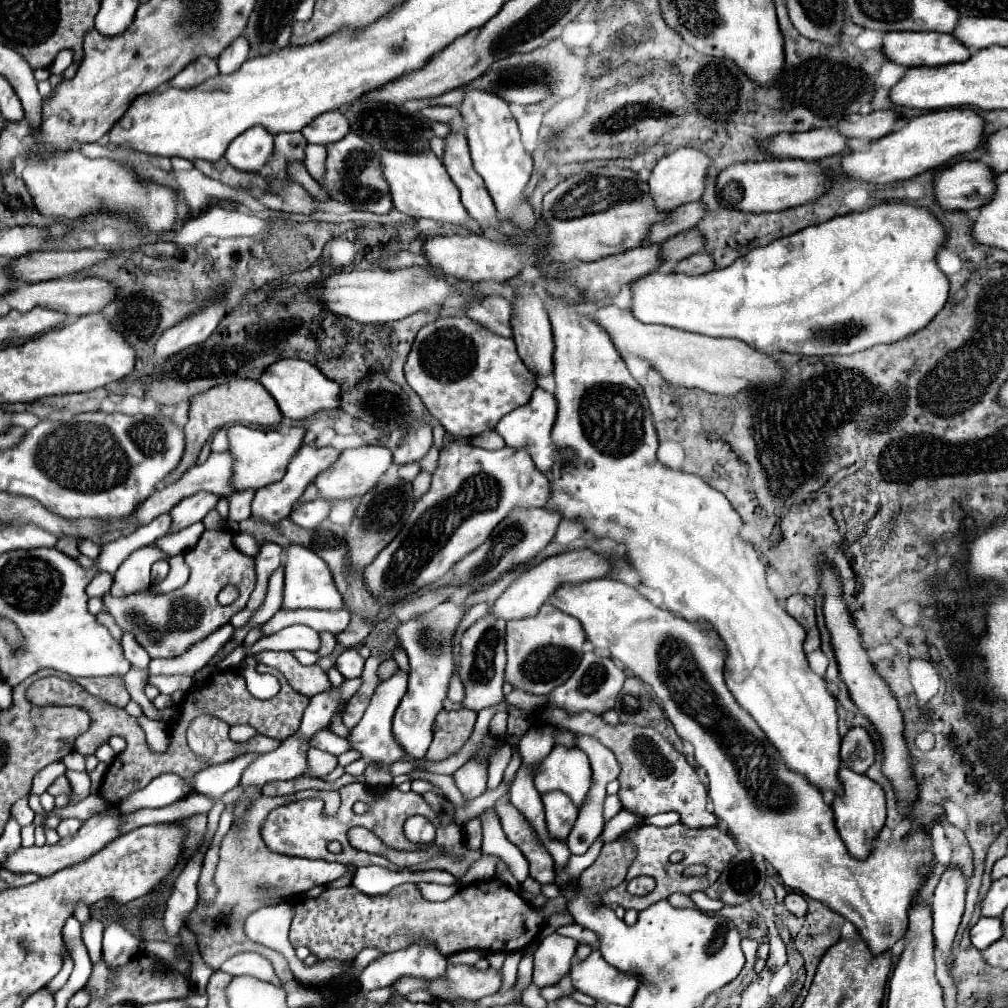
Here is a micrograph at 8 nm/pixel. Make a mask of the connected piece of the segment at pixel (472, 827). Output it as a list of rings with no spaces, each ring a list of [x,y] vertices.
[[[478,817],[470,819],[464,825],[464,835],[466,835],[468,849],[480,849],[480,845],[482,845],[482,821]]]

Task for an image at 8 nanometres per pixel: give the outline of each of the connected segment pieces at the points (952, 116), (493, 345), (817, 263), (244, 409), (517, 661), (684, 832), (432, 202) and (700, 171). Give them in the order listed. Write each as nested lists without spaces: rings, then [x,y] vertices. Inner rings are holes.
[[[940,109],[910,119],[902,129],[874,141],[868,151],[852,151],[842,159],[842,171],[848,177],[870,183],[906,181],[926,171],[934,171],[952,159],[970,153],[982,145],[986,121],[972,109]]]
[[[438,317],[434,323],[422,327],[404,365],[404,373],[408,385],[418,393],[430,415],[456,437],[476,437],[482,431],[494,429],[502,415],[526,405],[536,389],[536,375],[518,357],[514,339],[494,335],[466,317]]]
[[[880,203],[880,205],[870,207],[868,211],[834,217],[826,223],[806,227],[800,233],[776,239],[764,247],[756,247],[750,253],[746,253],[744,257],[736,259],[730,267],[724,267],[724,269],[716,269],[716,271],[710,271],[704,275],[662,273],[662,271],[648,273],[648,275],[636,279],[634,283],[630,283],[630,291],[632,291],[630,313],[642,323],[660,323],[660,325],[668,325],[674,329],[700,333],[700,335],[708,335],[708,337],[734,337],[734,339],[740,339],[754,349],[770,353],[770,355],[776,355],[782,351],[798,353],[798,355],[816,355],[816,357],[852,355],[856,351],[864,351],[864,349],[874,347],[874,345],[902,341],[902,339],[918,333],[920,329],[924,329],[942,311],[942,307],[948,301],[950,283],[936,263],[936,255],[944,247],[946,239],[948,239],[948,235],[946,235],[944,225],[926,207],[914,207],[914,205],[906,205],[906,203]]]
[[[234,379],[234,381],[226,381],[222,385],[216,385],[214,389],[208,389],[206,393],[198,393],[190,399],[190,411],[188,411],[188,423],[184,425],[184,433],[186,433],[186,453],[182,457],[182,465],[172,473],[172,477],[180,477],[180,473],[184,473],[190,465],[196,463],[198,453],[202,449],[202,445],[210,439],[210,435],[228,425],[228,423],[242,423],[242,425],[262,425],[262,427],[270,427],[276,425],[282,419],[282,413],[278,409],[278,405],[272,401],[270,393],[252,379]]]
[[[544,603],[534,617],[508,621],[506,627],[506,681],[526,693],[552,691],[562,685],[578,667],[586,635],[578,619],[560,613],[554,605]]]
[[[676,823],[676,825],[670,825],[670,827],[654,827],[654,825],[640,825],[638,829],[632,829],[626,833],[626,841],[634,847],[634,861],[630,863],[628,867],[628,875],[626,879],[614,887],[614,889],[608,889],[602,893],[602,903],[604,905],[612,905],[612,903],[618,903],[622,905],[624,909],[636,909],[636,911],[644,911],[646,907],[662,901],[662,899],[668,899],[672,893],[680,891],[684,895],[690,895],[692,891],[704,891],[708,885],[716,883],[716,879],[720,877],[720,873],[726,869],[726,865],[732,861],[732,857],[738,853],[738,845],[730,839],[728,833],[720,831],[720,827],[702,827],[702,829],[688,829],[684,823]],[[674,851],[680,851],[684,853],[684,859],[676,865],[672,865],[668,861],[668,857],[674,853]],[[694,863],[704,863],[708,865],[708,873],[702,875],[702,877],[684,877],[684,869],[694,865]],[[638,875],[650,875],[656,879],[656,889],[644,897],[636,897],[636,895],[630,895],[626,891],[626,885],[630,879],[638,877]]]
[[[382,153],[382,169],[384,177],[392,191],[392,201],[396,209],[406,209],[406,215],[414,219],[434,219],[442,225],[452,227],[468,227],[470,215],[460,203],[460,193],[450,181],[440,159],[430,153]]]
[[[680,147],[674,153],[664,155],[658,163],[656,169],[652,171],[652,177],[648,179],[650,193],[654,197],[654,203],[662,211],[674,211],[678,205],[700,201],[702,193],[706,189],[706,179],[708,179],[708,169],[712,165],[710,155],[706,155],[700,149],[694,147]]]

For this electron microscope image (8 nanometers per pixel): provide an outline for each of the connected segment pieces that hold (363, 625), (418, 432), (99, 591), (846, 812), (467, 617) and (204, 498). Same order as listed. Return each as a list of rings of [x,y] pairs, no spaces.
[[[354,613],[354,615],[351,616],[350,625],[344,629],[344,633],[340,633],[340,635],[336,637],[336,641],[342,643],[344,647],[362,645],[364,639],[368,637],[370,629],[372,629],[372,623],[368,623],[362,615],[356,615],[356,613]]]
[[[412,423],[404,437],[404,443],[394,451],[394,463],[420,461],[432,445],[432,427],[430,423]]]
[[[100,573],[98,577],[94,577],[88,587],[86,587],[86,595],[88,597],[102,597],[110,591],[110,585],[112,585],[112,575],[108,573]]]
[[[840,767],[838,771],[838,781],[842,785],[842,795],[834,797],[832,809],[834,809],[834,817],[836,817],[836,827],[840,831],[840,837],[844,839],[848,851],[858,857],[864,859],[870,853],[872,847],[872,837],[876,837],[886,821],[886,795],[884,789],[872,781],[866,775],[858,775],[852,769]]]
[[[481,603],[468,609],[458,626],[455,637],[462,637],[463,633],[468,627],[470,627],[470,625],[475,623],[478,619],[486,616],[491,605],[492,604],[490,603]]]
[[[198,491],[190,497],[184,497],[178,505],[172,507],[170,515],[172,515],[172,525],[174,529],[170,533],[176,533],[176,531],[182,531],[184,527],[192,525],[192,523],[198,523],[206,517],[206,513],[210,509],[216,507],[218,503],[218,495],[214,493],[208,493],[208,491]]]

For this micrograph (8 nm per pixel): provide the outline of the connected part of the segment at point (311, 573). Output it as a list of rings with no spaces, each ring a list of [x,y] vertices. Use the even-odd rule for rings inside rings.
[[[290,545],[288,547],[288,555],[286,555],[286,563],[284,563],[284,571],[286,571],[286,581],[284,581],[284,601],[282,601],[282,609],[340,609],[342,597],[334,585],[332,573],[328,569],[328,565],[312,551],[306,549],[302,545]]]

